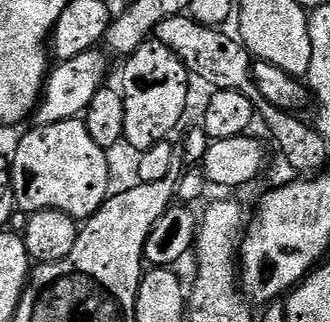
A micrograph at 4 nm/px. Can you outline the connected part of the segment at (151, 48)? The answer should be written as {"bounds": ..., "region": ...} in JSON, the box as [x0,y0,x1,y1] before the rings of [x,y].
{"bounds":[122,37,190,153],"region":[[[155,37],[149,38],[133,55],[127,56],[124,63],[124,87],[122,94],[126,105],[126,125],[124,126],[123,142],[129,143],[136,153],[149,151],[156,143],[163,143],[169,138],[168,134],[180,123],[184,110],[188,107],[188,80],[190,74],[182,61],[174,52],[167,48]]]}

